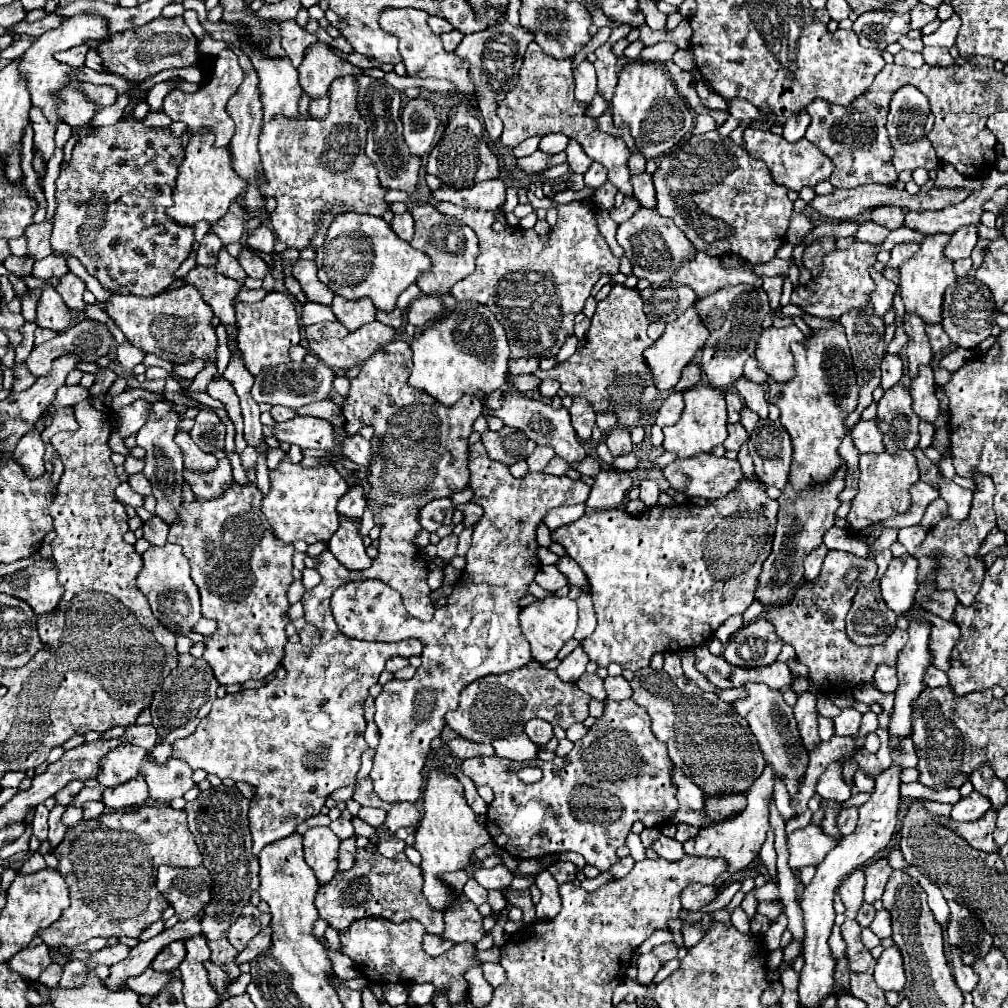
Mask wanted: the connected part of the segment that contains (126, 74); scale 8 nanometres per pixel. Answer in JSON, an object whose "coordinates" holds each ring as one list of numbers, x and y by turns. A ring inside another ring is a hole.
{"coordinates":[[158,17,140,29,124,31,122,35,114,35,114,37,106,39,98,47,98,53,104,59,104,67,110,73,116,73,132,83,140,83,162,69,194,65,198,61,196,45,198,45,198,39,186,25,184,17,172,17,172,19]]}

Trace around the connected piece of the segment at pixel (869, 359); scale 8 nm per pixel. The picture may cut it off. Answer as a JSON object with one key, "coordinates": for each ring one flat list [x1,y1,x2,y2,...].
{"coordinates":[[868,305,860,311,850,311,846,313,840,323,846,329,846,337,850,343,850,351,852,351,852,359,854,359,854,371,856,371,856,383,860,385,860,399,858,399,858,409,854,413,848,415,846,425,848,429,852,429,856,425,856,421,860,421,860,413,872,403,872,391,876,389,876,385,880,383,880,359,884,357,886,349,884,349,884,323,880,317,874,315,874,307]]}

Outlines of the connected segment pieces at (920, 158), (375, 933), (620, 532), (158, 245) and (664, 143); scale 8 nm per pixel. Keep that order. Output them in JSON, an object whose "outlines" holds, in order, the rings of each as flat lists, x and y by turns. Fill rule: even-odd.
{"outlines":[[[904,85,900,87,894,95,892,95,892,101,890,101,890,113,888,113,888,123,886,123,886,129,890,133,890,143,892,143,892,149,894,149,894,167,896,171,914,171,918,167,924,167,924,169,938,169,940,161,936,157,936,151,934,151,934,145,930,143,928,139,928,131,932,129,934,125,934,115,930,113,930,105,928,105,928,99,912,85]],[[368,917,368,919,360,919,360,921,352,923,348,927,348,931,340,933,340,941,342,941,342,951,356,963,358,971,368,981,372,981,376,985,380,985,380,983,406,983,406,985,412,985,412,983,434,983,436,991,434,991,434,997,432,999,436,999,444,991,450,1005,462,1003,468,997,468,981,464,979,464,973,470,967,480,965,478,959,476,959,476,947,470,945,470,943,460,943,460,945,454,945,450,951,440,955,440,957,430,957,422,949,424,933,426,933,424,927,418,921,414,921,414,919,396,925,396,923,390,923,390,921,380,919,380,917]],[[744,479,742,485,738,489,734,489,730,495,710,501,706,507,698,507,694,503,684,503,684,505,672,505,672,507,662,507,662,505,654,505,652,509,646,509,640,515,630,515,624,507,620,509,608,509,608,511,596,511,592,515,582,515,582,519,564,525,556,531,552,531,552,539,560,545,566,547,568,557,572,557,582,571,586,573,588,581,590,581,590,597,594,603,594,613,598,617,598,625,596,631,582,639,580,647,584,649,584,653,590,657,590,661,594,661,600,667,608,667,610,663,618,663,622,665,622,669,630,669,630,671,638,671,642,667,648,667,650,657,658,651,686,651,690,647,696,647,700,643,706,643,714,637,716,629,732,615,742,615,754,601,754,589,756,589,756,579,760,573,762,563,766,561,766,557,770,555,770,547,772,547,772,535,774,535,774,527,776,527,776,511,778,511,778,503,774,499,770,499,766,495,766,489,762,483,754,483]],[[120,119,116,125,94,129,72,151,72,161,62,167,56,179,56,215,52,229,52,249,68,253,94,275,104,289,120,295,152,297,172,283,174,271,190,255,194,229,176,225,166,217,166,207,172,205,172,187,178,167,184,161,184,147,170,129,144,127,136,119]],[[630,63,618,75,614,93,614,125,626,125,634,137,634,149,644,155,646,161,656,161,668,153,694,125,692,111,684,97,676,91,670,75,656,63]]]}

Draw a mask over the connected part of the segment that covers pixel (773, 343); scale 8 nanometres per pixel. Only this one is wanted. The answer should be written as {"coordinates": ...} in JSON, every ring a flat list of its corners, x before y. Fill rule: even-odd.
{"coordinates":[[770,327,764,329,758,345,756,345,756,359,760,363,760,367,764,367,764,371,778,383,788,383,794,377,794,359,792,359,792,351,790,351,790,343,798,341,802,343,806,337,804,333,796,327]]}

